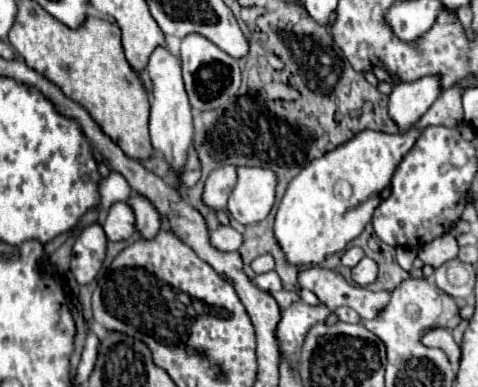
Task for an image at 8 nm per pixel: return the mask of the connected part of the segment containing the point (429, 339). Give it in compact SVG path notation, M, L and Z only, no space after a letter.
M436 328L427 332L425 338L423 338L423 344L425 346L435 346L435 348L441 348L445 350L445 354L449 354L455 370L459 366L459 356L461 356L461 350L459 346L453 342L452 331L443 328Z

